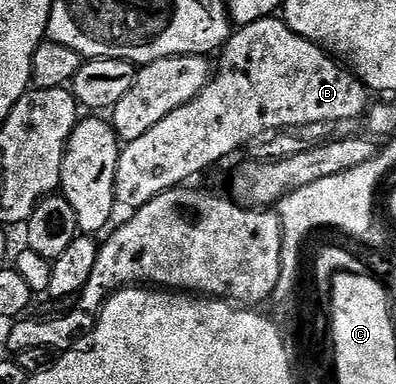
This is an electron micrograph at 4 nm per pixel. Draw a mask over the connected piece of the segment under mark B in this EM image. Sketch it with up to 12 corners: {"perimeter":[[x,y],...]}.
{"perimeter":[[281,17],[122,146],[145,206],[263,133],[360,120],[369,88]]}

